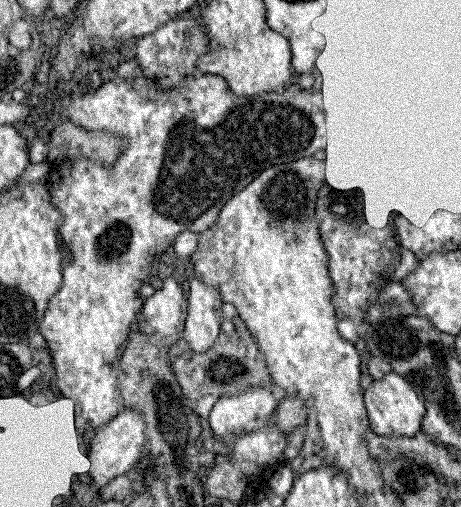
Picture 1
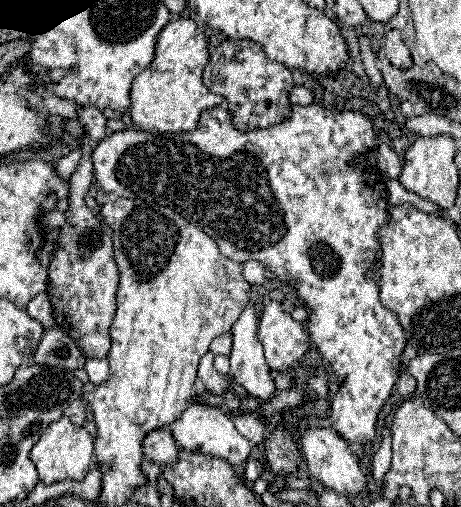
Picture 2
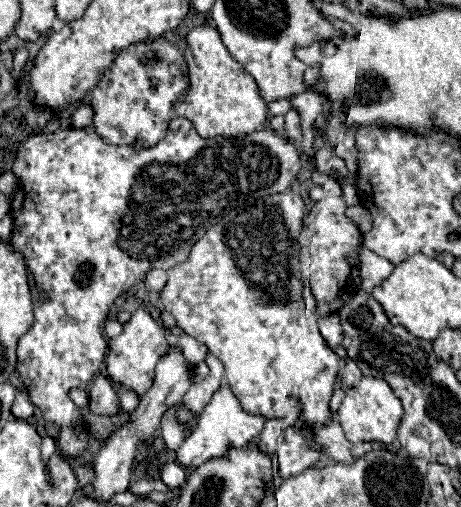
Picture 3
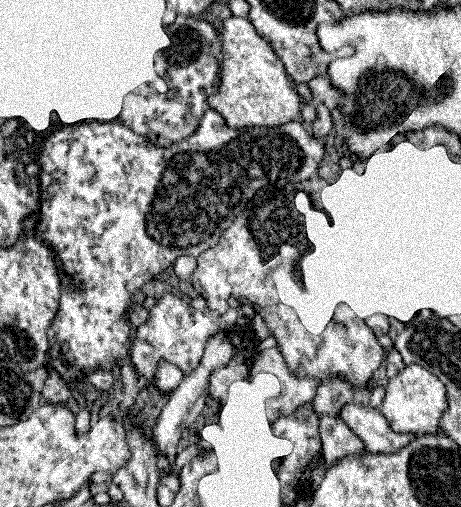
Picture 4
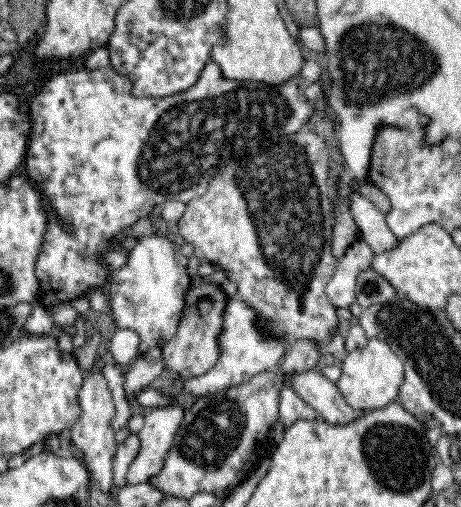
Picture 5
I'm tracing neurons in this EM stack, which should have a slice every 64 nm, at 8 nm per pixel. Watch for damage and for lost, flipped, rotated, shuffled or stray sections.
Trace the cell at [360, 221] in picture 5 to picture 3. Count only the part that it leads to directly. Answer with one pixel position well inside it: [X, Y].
[375, 270]

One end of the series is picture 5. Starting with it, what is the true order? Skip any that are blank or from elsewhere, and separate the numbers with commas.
5, 4, 3, 2, 1

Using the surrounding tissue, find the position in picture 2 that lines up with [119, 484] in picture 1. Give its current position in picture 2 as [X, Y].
[344, 504]

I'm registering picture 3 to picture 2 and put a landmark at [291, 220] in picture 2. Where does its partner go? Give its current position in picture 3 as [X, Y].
[113, 233]

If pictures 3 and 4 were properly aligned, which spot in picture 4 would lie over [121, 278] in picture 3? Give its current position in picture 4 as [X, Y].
[151, 265]

